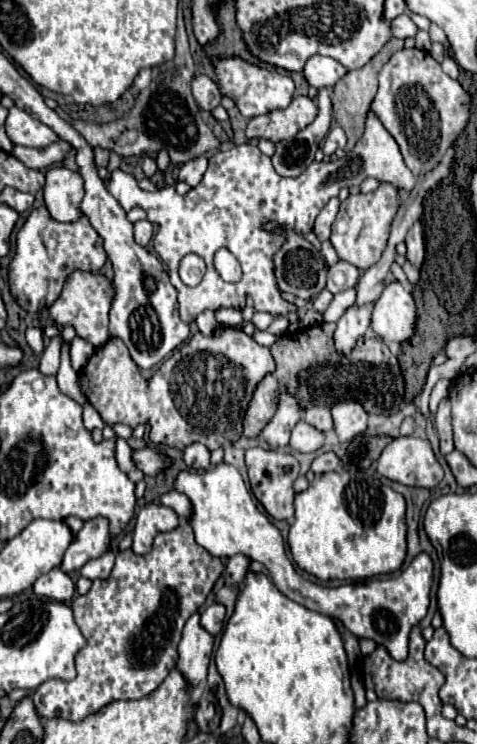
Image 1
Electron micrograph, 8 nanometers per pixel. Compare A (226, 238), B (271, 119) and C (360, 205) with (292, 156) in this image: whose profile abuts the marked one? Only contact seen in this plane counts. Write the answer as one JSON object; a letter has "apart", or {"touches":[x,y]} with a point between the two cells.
{"A":{"touches":[286,176]},"B":{"touches":[302,128]},"C":"apart"}

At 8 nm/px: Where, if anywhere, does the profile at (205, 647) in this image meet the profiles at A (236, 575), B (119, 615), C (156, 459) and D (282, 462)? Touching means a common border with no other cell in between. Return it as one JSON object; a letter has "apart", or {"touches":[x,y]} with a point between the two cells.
{"A":"apart","B":{"touches":[180,637]},"C":"apart","D":"apart"}

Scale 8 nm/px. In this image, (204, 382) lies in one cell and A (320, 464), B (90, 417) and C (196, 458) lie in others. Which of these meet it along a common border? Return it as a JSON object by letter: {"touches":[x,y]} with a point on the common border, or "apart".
{"A":"apart","B":{"touches":[96,409]},"C":{"touches":[199,442]}}

